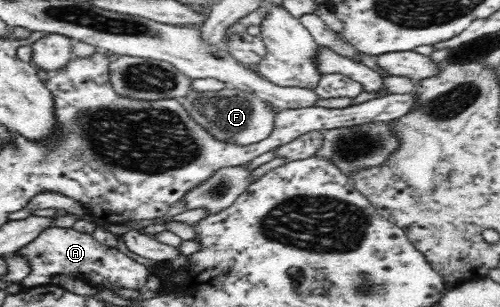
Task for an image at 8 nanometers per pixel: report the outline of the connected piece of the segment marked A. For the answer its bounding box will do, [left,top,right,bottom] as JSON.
[18,227,150,289]

